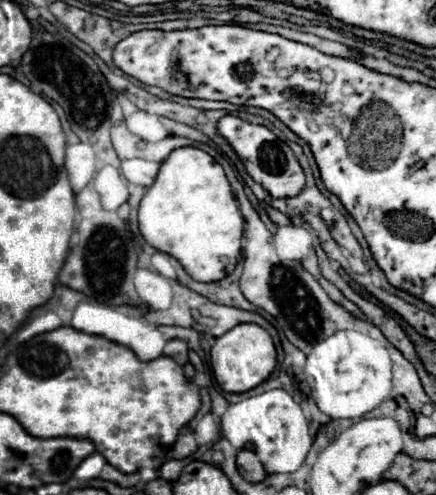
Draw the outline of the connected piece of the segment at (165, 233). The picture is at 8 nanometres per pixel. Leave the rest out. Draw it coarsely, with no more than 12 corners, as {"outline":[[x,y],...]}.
{"outline":[[198,147],[140,201],[148,245],[202,283],[238,263],[244,217]]}

